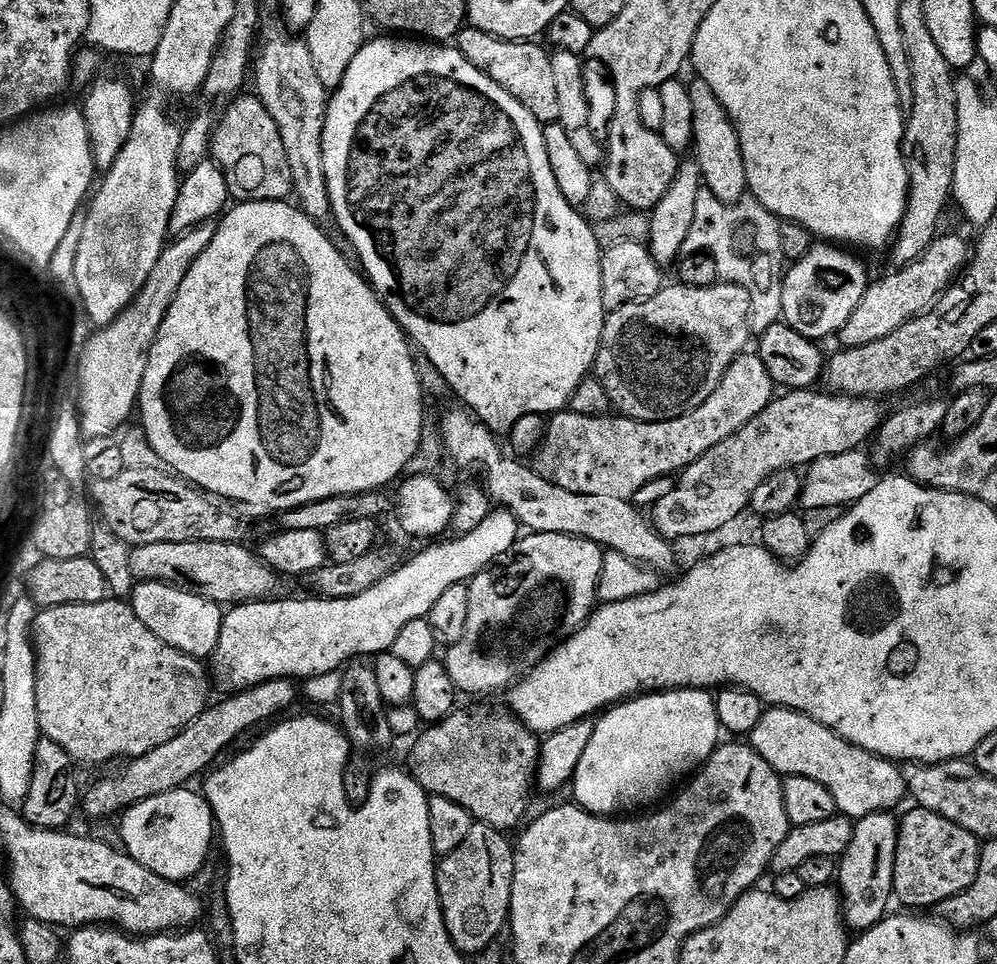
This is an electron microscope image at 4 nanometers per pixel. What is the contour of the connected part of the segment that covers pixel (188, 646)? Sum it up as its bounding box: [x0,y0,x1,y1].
[130,580,224,658]

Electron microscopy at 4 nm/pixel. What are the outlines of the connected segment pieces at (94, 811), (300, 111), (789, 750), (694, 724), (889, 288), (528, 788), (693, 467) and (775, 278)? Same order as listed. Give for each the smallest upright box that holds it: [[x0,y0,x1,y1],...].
[[84,680,298,820],[254,28,333,226],[750,708,906,821],[570,688,722,818],[846,235,970,344],[407,714,541,834],[654,387,882,542],[687,190,786,334]]

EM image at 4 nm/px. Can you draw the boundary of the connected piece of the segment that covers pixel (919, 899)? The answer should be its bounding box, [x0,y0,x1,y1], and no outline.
[892,806,981,910]

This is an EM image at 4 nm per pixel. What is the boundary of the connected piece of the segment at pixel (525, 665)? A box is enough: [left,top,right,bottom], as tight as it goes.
[446,532,606,696]

